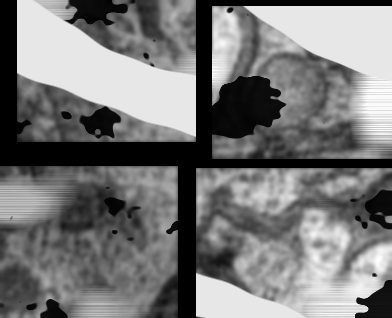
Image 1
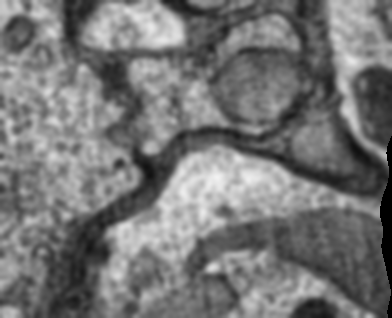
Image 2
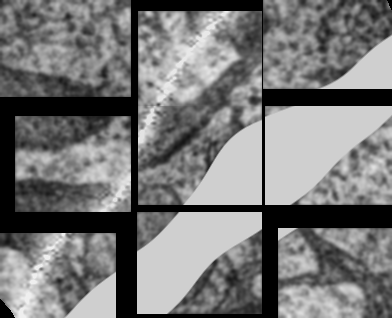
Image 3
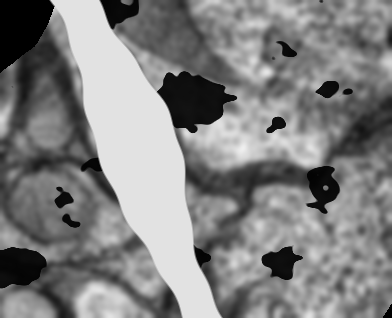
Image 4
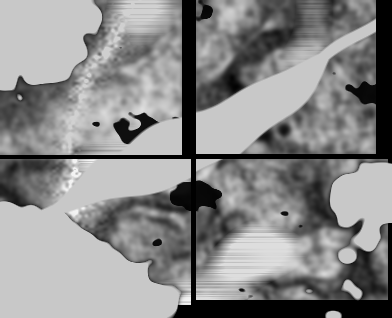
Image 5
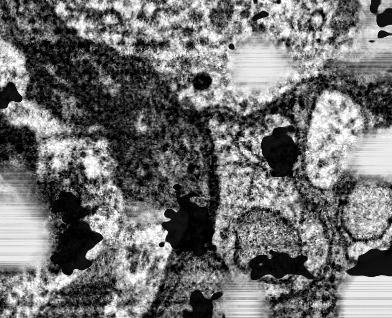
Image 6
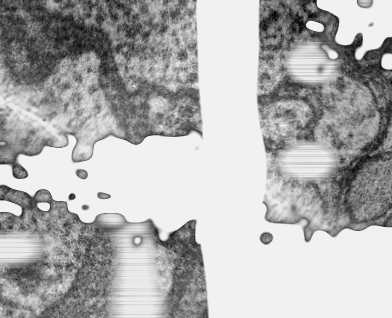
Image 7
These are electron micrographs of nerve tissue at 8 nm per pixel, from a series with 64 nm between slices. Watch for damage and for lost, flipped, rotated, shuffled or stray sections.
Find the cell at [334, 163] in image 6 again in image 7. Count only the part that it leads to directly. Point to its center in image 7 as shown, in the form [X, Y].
[352, 123]

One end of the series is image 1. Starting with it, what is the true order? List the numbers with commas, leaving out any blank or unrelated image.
1, 5, 2, 4, 7, 3, 6

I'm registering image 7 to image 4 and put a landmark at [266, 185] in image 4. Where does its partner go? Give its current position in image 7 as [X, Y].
[123, 83]

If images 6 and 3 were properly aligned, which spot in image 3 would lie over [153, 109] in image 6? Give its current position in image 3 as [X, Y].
[219, 76]

